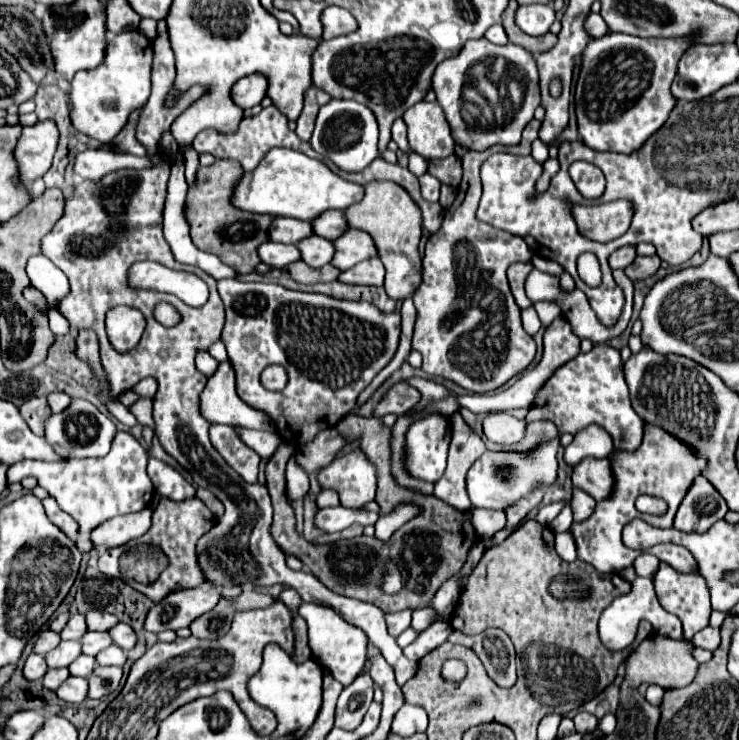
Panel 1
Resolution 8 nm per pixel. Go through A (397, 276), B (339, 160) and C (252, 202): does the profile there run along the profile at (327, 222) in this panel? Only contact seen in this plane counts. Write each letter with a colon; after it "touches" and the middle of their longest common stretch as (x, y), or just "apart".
A: touches (345, 219)
B: apart
C: touches (325, 211)

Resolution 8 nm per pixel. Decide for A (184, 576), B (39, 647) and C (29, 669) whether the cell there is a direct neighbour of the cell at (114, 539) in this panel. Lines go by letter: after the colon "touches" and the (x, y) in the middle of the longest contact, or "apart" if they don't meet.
A: touches (151, 522)
B: apart
C: apart

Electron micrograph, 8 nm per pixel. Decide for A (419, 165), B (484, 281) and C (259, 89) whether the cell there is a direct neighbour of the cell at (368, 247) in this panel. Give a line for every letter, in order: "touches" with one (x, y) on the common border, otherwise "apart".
A: apart
B: apart
C: apart

